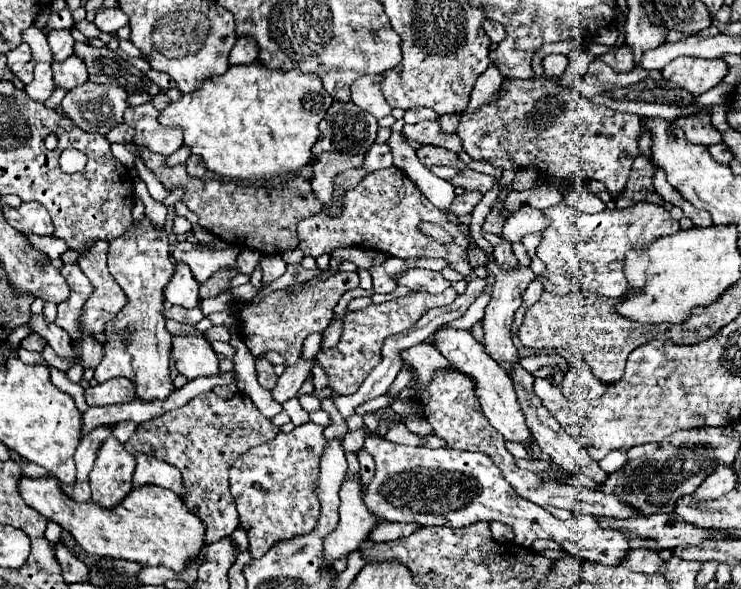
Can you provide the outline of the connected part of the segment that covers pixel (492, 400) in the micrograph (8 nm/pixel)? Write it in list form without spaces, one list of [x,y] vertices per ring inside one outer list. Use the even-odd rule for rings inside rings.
[[[459,329],[439,331],[433,343],[445,355],[445,359],[449,361],[449,365],[453,365],[459,371],[469,373],[469,377],[477,383],[477,397],[479,397],[479,403],[481,403],[483,413],[489,419],[489,423],[507,441],[517,441],[517,443],[523,443],[525,445],[531,439],[531,431],[529,431],[529,427],[525,423],[525,415],[523,415],[521,405],[517,401],[513,383],[507,377],[507,373],[497,363],[493,363],[493,359],[489,359],[489,355],[485,355],[483,345],[477,343],[475,337],[469,331],[459,331]]]

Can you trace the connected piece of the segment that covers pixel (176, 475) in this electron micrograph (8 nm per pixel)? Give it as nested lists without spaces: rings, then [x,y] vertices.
[[[139,453],[135,461],[137,461],[137,467],[133,473],[133,487],[157,485],[157,487],[175,491],[179,497],[185,495],[185,487],[181,483],[181,473],[177,471],[177,467],[143,453]]]

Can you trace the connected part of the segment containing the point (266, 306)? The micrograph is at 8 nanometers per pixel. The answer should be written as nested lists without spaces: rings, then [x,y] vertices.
[[[337,273],[317,285],[311,285],[309,289],[301,289],[291,295],[287,291],[273,291],[261,303],[245,307],[239,313],[241,315],[241,337],[245,339],[249,351],[255,357],[265,351],[277,351],[285,359],[285,367],[289,367],[299,361],[301,347],[307,335],[321,333],[327,329],[327,325],[333,319],[333,309],[339,297],[353,287],[359,287],[357,273]]]

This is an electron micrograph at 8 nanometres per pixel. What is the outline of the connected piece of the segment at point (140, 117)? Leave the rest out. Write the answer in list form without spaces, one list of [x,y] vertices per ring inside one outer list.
[[[151,101],[137,107],[129,107],[129,111],[125,111],[125,123],[135,129],[133,143],[137,147],[149,149],[151,153],[159,155],[171,155],[183,145],[181,129],[163,127],[157,117],[159,111],[153,107]]]

